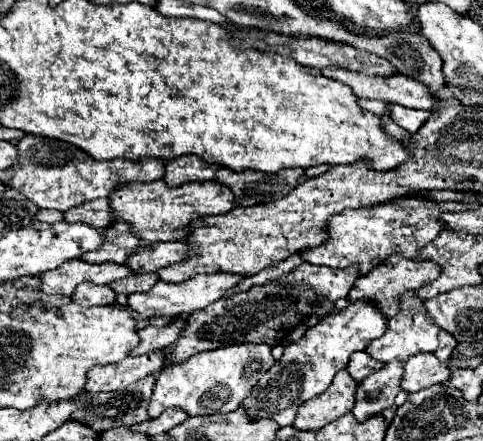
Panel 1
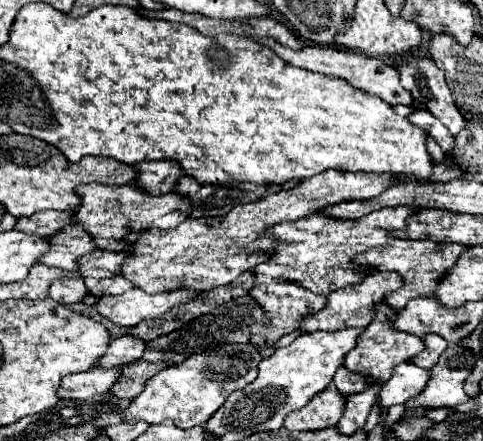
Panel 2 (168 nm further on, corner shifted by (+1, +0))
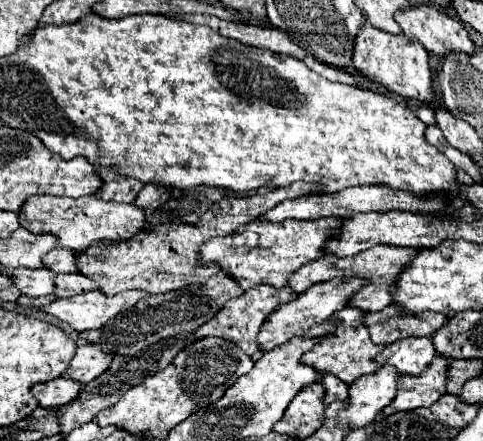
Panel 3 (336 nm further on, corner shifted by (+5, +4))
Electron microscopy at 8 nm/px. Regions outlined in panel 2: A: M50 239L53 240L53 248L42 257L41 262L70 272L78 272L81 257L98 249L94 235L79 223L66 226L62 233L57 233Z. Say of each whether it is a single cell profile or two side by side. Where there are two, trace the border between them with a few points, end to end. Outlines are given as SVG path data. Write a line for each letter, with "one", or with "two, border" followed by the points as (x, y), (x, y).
A: one

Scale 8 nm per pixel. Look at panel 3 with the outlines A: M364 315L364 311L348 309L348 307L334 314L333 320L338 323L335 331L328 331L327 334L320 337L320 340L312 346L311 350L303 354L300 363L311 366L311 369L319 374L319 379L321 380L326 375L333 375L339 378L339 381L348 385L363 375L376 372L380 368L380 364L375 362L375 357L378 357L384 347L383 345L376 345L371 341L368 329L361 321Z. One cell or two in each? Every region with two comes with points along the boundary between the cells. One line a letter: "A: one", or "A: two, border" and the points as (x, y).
A: one

